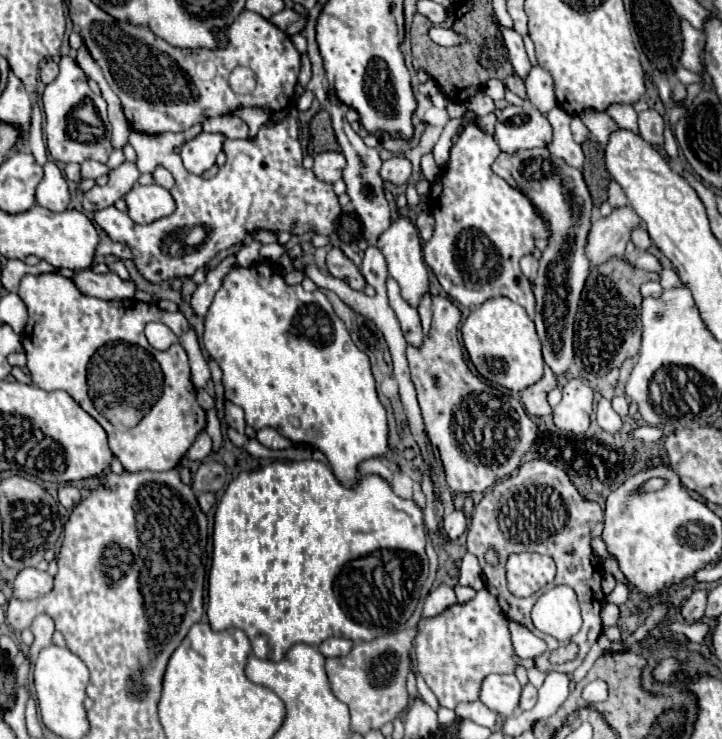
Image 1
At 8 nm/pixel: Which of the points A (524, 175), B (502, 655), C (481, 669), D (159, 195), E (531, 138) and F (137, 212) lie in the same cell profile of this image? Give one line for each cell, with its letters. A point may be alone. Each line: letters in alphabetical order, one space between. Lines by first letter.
A
B C
D F
E

